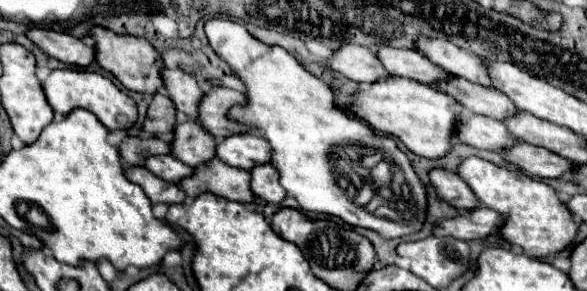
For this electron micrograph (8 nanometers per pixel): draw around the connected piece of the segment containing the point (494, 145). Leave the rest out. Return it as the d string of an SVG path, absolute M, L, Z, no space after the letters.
M462 115L456 135L460 143L486 151L500 151L516 145L516 137L512 137L502 121L480 115Z

